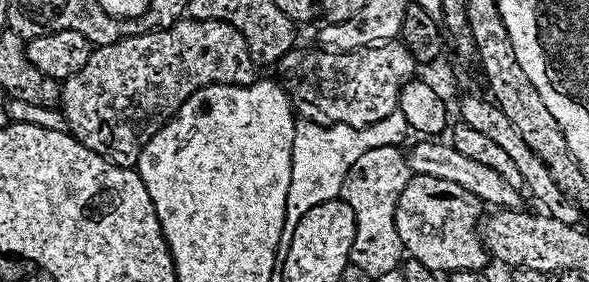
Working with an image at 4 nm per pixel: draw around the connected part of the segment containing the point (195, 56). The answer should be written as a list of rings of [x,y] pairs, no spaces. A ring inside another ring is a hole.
[[[183,18],[172,26],[160,28],[156,32],[145,32],[139,36],[124,36],[121,40],[111,44],[97,45],[91,51],[88,62],[84,62],[84,66],[80,66],[80,70],[76,74],[72,74],[72,78],[61,81],[60,111],[65,127],[70,135],[77,138],[84,146],[88,146],[88,150],[100,154],[100,158],[104,158],[110,164],[115,164],[121,168],[134,168],[137,165],[140,154],[144,150],[144,146],[173,116],[178,115],[180,106],[192,93],[209,84],[252,84],[256,79],[254,71],[256,71],[256,65],[252,54],[244,42],[244,38],[232,26],[228,26],[224,22],[216,22],[215,20],[191,20]]]

